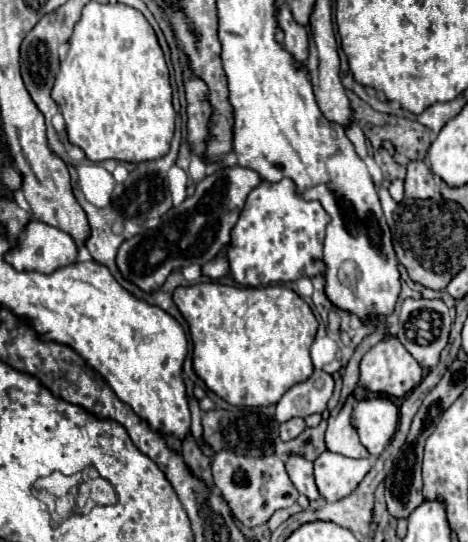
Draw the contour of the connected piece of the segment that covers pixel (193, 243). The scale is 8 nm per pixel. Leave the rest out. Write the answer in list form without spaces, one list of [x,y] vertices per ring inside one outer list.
[[[230,166],[222,172],[214,172],[196,184],[192,196],[188,196],[180,206],[170,208],[160,226],[154,230],[144,230],[122,242],[116,266],[120,274],[136,284],[144,292],[156,292],[166,282],[174,270],[182,270],[196,262],[198,266],[210,262],[218,252],[222,252],[230,242],[230,230],[238,220],[238,214],[244,206],[244,198],[252,186],[260,184],[260,174],[250,168]]]

